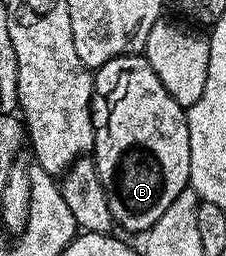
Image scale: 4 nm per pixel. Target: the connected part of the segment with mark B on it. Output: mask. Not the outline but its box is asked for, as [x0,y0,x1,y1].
[91,53,191,232]

